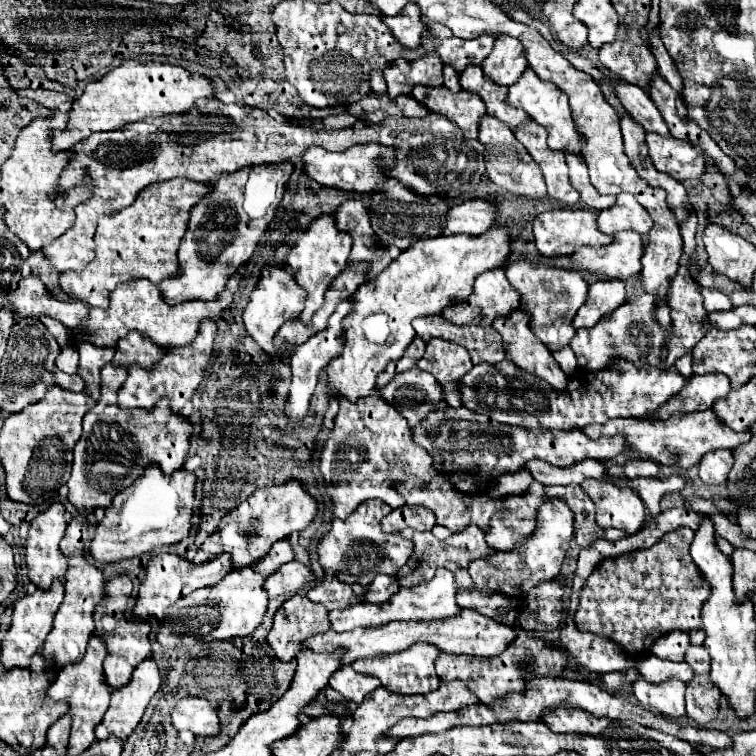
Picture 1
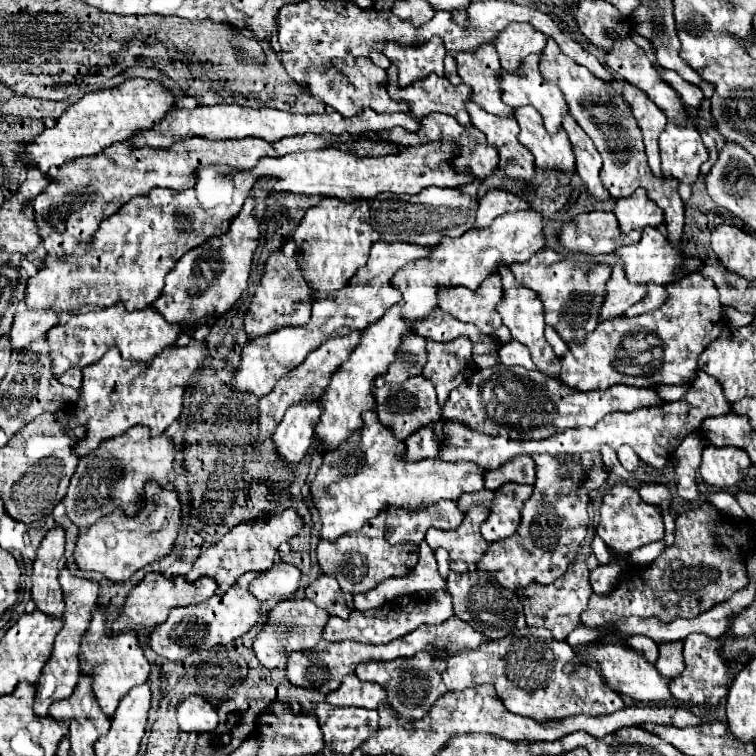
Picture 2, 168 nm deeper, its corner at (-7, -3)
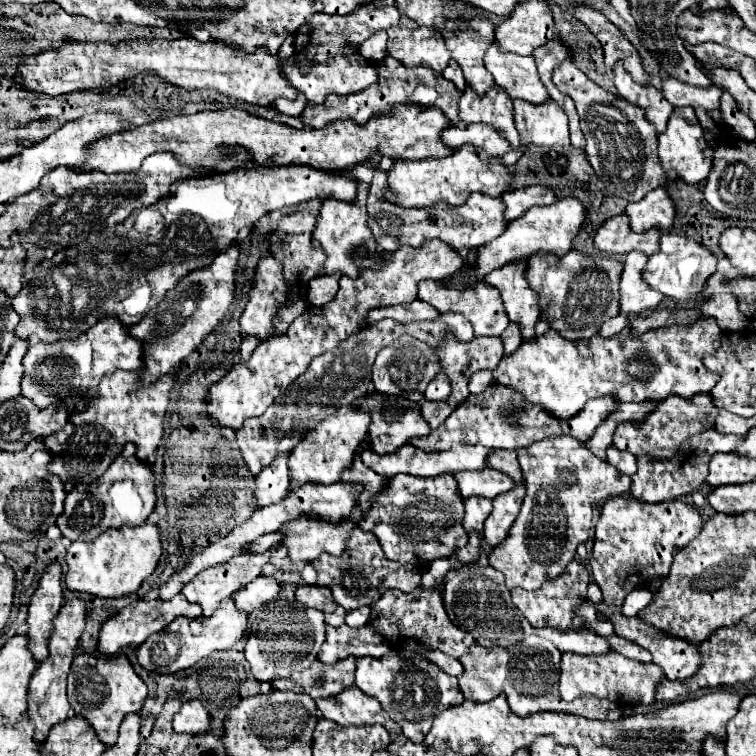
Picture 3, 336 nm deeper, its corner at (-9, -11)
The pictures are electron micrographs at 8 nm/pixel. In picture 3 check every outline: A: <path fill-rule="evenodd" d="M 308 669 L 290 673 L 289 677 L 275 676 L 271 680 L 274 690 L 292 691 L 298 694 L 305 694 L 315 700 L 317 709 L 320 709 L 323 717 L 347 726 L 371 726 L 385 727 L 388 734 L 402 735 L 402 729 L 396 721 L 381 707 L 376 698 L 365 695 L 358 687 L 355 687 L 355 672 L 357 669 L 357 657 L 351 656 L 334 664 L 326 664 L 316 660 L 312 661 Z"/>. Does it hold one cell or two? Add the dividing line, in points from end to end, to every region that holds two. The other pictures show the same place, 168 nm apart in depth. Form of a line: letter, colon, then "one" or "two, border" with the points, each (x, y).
A: two, border (354, 686), (348, 686), (333, 696), (321, 697), (315, 700)

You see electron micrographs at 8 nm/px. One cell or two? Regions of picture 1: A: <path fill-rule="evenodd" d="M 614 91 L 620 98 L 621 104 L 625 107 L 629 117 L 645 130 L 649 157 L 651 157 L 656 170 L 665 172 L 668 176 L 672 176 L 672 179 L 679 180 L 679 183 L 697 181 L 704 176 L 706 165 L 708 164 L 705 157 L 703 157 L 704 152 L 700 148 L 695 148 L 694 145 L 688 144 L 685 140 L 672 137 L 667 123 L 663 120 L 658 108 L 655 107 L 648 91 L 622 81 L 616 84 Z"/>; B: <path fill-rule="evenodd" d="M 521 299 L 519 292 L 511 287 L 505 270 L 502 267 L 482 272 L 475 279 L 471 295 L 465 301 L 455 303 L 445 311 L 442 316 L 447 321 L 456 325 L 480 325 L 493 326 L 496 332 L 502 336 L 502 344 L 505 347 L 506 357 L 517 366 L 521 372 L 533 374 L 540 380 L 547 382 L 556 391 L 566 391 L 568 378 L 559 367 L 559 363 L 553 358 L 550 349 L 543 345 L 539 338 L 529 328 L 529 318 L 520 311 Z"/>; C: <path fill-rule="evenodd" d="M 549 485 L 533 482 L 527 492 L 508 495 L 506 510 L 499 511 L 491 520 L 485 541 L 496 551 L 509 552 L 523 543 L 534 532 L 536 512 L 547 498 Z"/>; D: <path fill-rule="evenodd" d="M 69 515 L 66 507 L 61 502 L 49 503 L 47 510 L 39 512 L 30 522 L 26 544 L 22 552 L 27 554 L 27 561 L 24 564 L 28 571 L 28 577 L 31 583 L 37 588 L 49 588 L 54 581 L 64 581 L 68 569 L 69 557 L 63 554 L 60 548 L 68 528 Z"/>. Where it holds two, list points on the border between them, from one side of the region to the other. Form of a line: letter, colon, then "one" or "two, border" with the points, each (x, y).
A: two, border (646, 133), (658, 132), (664, 136), (671, 137)
B: two, border (519, 309), (511, 312), (506, 317), (497, 317), (492, 322), (492, 325)
C: one
D: one

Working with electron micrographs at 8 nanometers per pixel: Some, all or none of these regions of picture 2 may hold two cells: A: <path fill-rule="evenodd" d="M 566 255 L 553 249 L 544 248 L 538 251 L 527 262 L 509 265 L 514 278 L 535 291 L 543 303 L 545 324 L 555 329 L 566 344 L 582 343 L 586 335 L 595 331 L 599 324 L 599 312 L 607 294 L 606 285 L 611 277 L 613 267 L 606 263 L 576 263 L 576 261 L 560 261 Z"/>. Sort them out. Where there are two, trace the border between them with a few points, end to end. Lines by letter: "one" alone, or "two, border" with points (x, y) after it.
A: one

